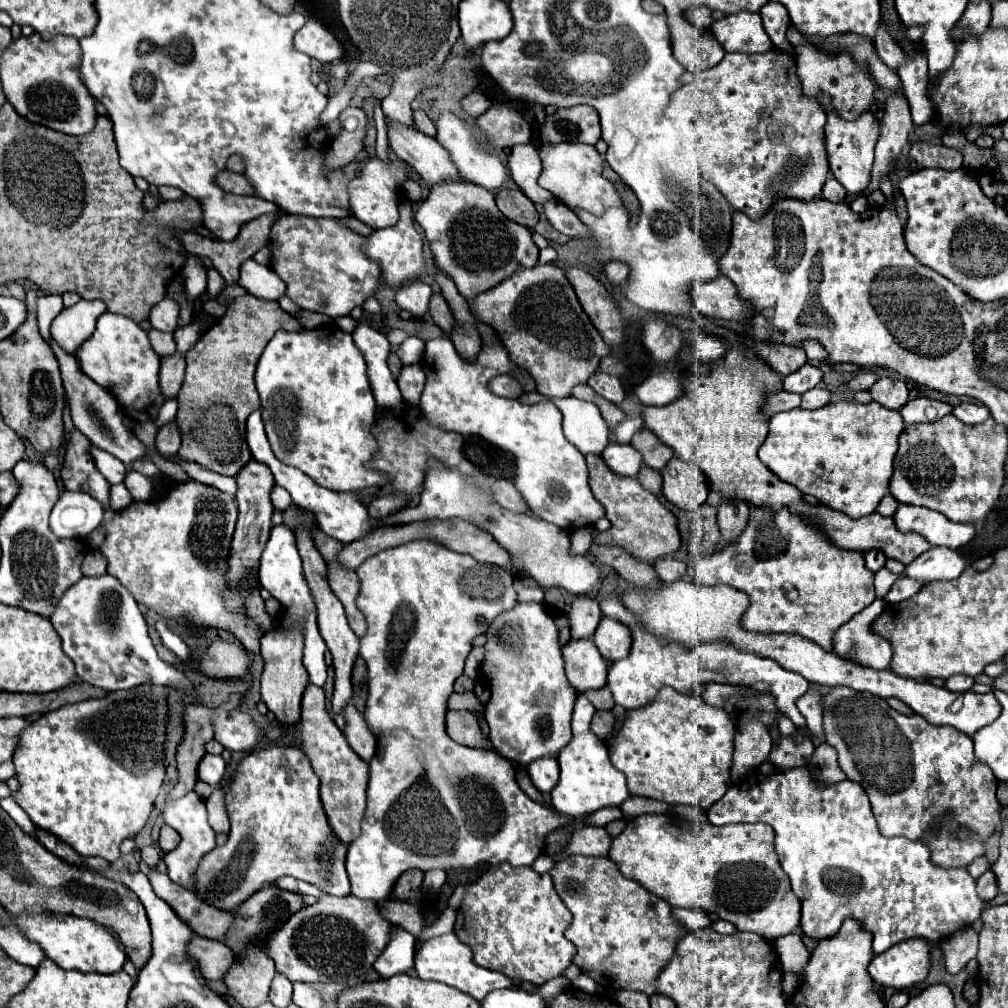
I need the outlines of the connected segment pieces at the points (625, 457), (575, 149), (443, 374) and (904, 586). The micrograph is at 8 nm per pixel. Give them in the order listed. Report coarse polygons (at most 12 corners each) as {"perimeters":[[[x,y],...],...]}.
{"perimeters":[[[614,443],[602,451],[618,475],[636,475],[642,455],[630,443]],[[540,143],[540,187],[572,211],[624,207],[594,145]],[[498,337],[474,361],[430,339],[422,415],[516,459],[536,517],[574,531],[606,515],[550,399],[488,389],[516,369]],[[904,579],[892,585],[884,597],[888,603],[900,603],[916,595],[924,583]]]}

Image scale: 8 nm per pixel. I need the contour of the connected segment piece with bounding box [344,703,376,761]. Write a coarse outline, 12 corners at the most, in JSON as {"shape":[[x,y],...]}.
{"shape":[[350,703],[344,709],[348,745],[370,761],[376,739]]}

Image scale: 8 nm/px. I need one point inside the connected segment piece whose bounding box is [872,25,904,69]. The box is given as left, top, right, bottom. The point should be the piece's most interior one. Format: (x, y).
(887, 49)

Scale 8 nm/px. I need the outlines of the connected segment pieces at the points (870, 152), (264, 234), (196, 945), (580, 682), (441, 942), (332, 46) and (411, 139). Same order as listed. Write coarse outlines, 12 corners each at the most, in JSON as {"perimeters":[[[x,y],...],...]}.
{"perimeters":[[[830,109],[826,151],[832,175],[848,195],[870,185],[880,121],[856,121]],[[276,215],[246,223],[230,243],[180,231],[190,255],[238,283],[240,263],[268,241]],[[192,937],[188,951],[208,981],[224,979],[236,959],[226,943]],[[570,639],[564,665],[582,693],[606,685],[608,661],[594,641]],[[456,933],[428,939],[416,953],[420,979],[482,1001],[514,987],[500,971],[478,967]],[[316,19],[296,33],[298,51],[322,63],[336,61],[344,47]],[[394,123],[394,153],[426,183],[462,181],[434,137]]]}

